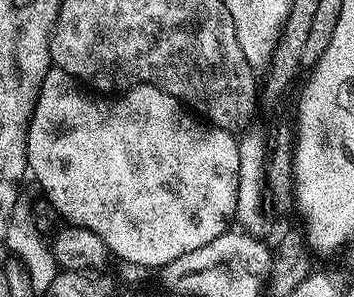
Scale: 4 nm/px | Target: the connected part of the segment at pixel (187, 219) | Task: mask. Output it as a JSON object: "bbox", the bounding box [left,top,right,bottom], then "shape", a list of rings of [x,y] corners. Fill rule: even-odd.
{"bbox":[27,68,240,268],"shape":[[[54,68],[47,71],[45,80],[39,89],[35,101],[35,111],[31,114],[31,123],[27,126],[27,169],[30,177],[39,181],[47,198],[64,214],[66,221],[72,226],[84,226],[89,232],[101,236],[108,251],[115,254],[123,262],[132,262],[135,266],[159,266],[166,268],[170,262],[185,256],[185,252],[193,252],[193,248],[201,248],[209,244],[209,240],[217,240],[217,236],[227,233],[235,218],[238,188],[238,148],[240,139],[228,134],[226,130],[210,124],[195,126],[196,119],[192,111],[179,99],[164,94],[156,86],[132,86],[116,102],[98,102],[94,93],[88,92],[73,76],[63,70]]]}

